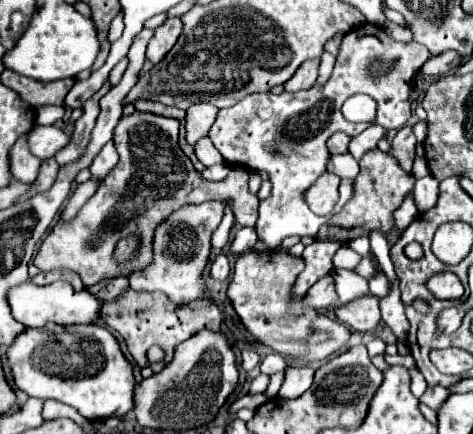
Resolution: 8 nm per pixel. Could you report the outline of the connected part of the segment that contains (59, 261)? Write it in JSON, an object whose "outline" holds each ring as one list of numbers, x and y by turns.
{"outline":[[137,110,129,116,121,116,113,136,115,148,119,152,119,164,99,184,97,192,71,222,59,222,53,226,49,236,43,238,33,264,39,270,71,270,79,274,85,286,93,286,117,276,129,276,131,272,125,272,115,262,111,262,111,248,115,248,115,240,121,240,127,232,131,232,131,228,143,228,143,252,131,268,133,272,147,268,153,262,155,228,181,206,201,204,215,198,223,202,233,200,237,222,241,226,255,226,259,198,253,196,247,188,249,172,235,168,221,182,203,180,201,174,193,168,191,160,179,148,177,140,179,120,175,118]]}

